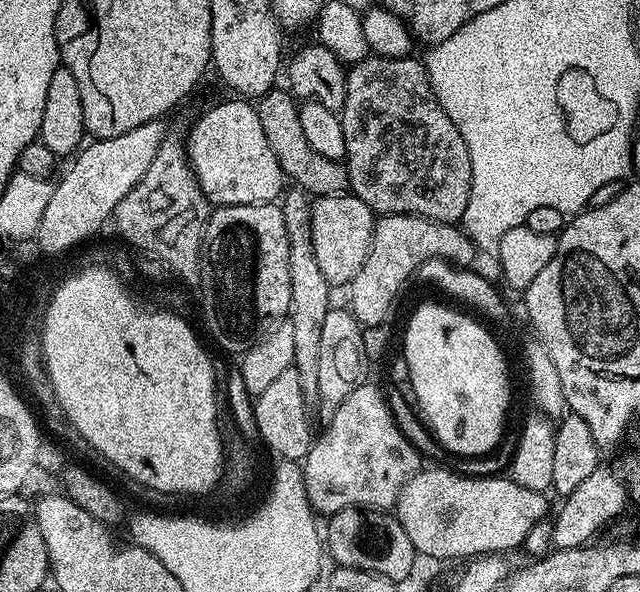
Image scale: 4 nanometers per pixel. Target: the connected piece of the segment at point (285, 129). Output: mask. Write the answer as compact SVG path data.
M274 86L260 97L255 104L259 114L259 122L263 126L263 134L267 143L279 162L282 173L294 180L293 184L310 197L339 196L349 187L349 176L345 165L340 160L329 160L311 150L307 137L303 134L303 126L299 126L299 108L294 97L284 87Z

